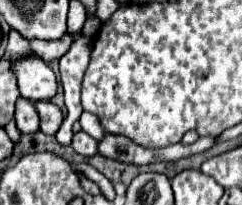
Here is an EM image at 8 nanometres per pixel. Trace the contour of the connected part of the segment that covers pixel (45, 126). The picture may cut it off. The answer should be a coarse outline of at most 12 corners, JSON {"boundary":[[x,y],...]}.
{"boundary":[[37,101],[41,131],[55,135],[63,123],[61,109],[51,101]]}

